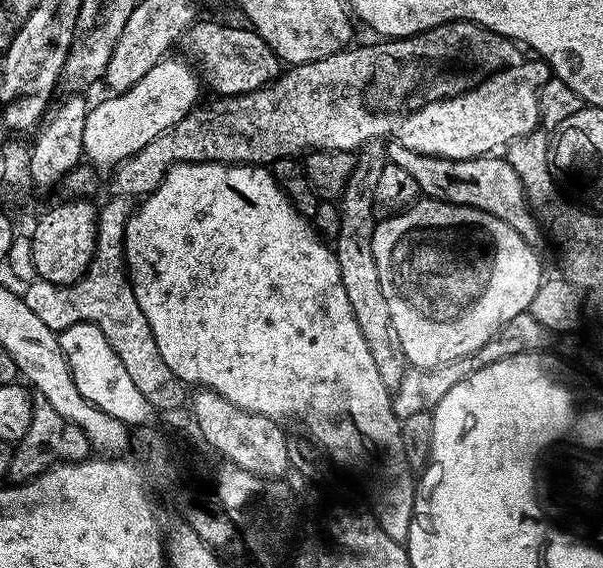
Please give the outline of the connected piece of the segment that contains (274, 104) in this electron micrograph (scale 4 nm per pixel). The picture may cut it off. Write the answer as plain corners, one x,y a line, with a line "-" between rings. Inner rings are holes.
449,21
446,25
436,25
433,29
423,31
416,37
377,39
374,42
374,45
359,46
360,44
358,44
356,47
350,47
335,55
327,55
327,59
319,59
311,63
286,68
277,80
272,81
270,85
264,85
259,91
251,91
234,97
217,97
213,99
210,105
198,104
183,119
179,119
179,123
175,123
175,127
163,131
155,139
151,139
151,143
147,143
147,147
143,147
135,155
131,155
125,161
118,163
112,170
113,182
110,183
108,192
115,197
144,199
155,192
159,183
167,175
167,171
171,171
171,167
175,167
179,163
218,161
224,165
268,166
281,157
301,155
306,151
319,149
338,149
344,153
357,151
370,143
380,142
382,140
380,137
390,137
388,139
390,142
428,157
446,157
447,159
462,161
463,159
492,154
494,151
508,146
510,141
519,139
538,128
537,92
543,87
543,83
549,80
551,70
544,61
526,55
522,46
518,45
516,41
510,41
503,35
492,33
491,30
483,28
482,25
476,25
474,21

